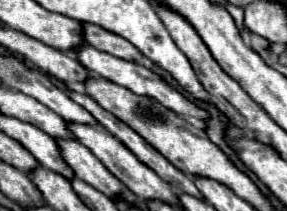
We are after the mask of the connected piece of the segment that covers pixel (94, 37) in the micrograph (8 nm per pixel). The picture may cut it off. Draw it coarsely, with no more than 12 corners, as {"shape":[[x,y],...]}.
{"shape":[[82,22],[82,40],[122,60],[142,54],[124,38]]}

